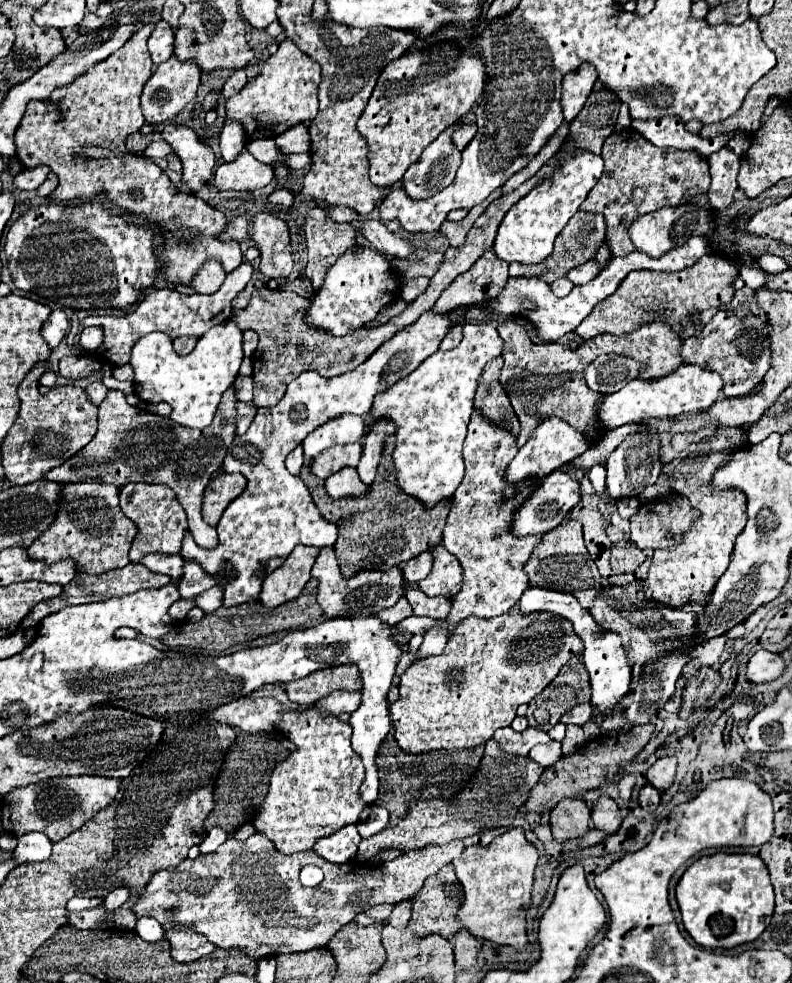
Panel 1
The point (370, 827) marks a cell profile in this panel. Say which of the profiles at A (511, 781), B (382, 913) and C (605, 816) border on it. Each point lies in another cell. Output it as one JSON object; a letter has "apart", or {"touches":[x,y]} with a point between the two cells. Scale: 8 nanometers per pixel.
{"A":{"touches":[375,833]},"B":"apart","C":"apart"}

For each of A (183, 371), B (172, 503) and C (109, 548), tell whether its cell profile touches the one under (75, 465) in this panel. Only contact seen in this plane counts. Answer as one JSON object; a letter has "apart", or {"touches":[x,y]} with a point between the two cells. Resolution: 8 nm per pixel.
{"A":{"touches":[208,424]},"B":{"touches":[169,488]},"C":{"touches":[92,482]}}

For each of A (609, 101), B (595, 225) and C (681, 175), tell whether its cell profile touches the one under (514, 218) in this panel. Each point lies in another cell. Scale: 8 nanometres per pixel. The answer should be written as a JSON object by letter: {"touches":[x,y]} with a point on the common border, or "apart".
{"A":{"touches":[586,150]},"B":{"touches":[552,246]},"C":{"touches":[596,182]}}

